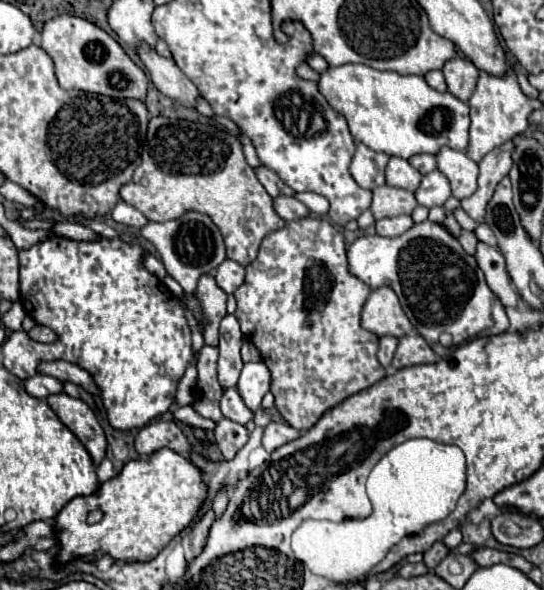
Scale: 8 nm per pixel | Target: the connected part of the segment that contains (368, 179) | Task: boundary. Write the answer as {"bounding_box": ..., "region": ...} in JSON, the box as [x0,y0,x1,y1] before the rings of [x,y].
{"bounding_box":[349,144,389,190],"region":[[[357,144],[355,156],[351,160],[349,172],[361,188],[373,190],[375,186],[385,184],[385,166],[389,156],[383,152],[373,152],[365,144]]]}

